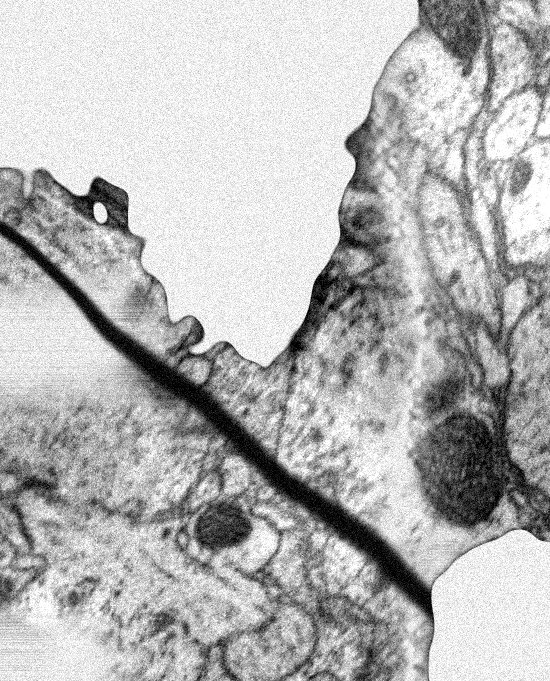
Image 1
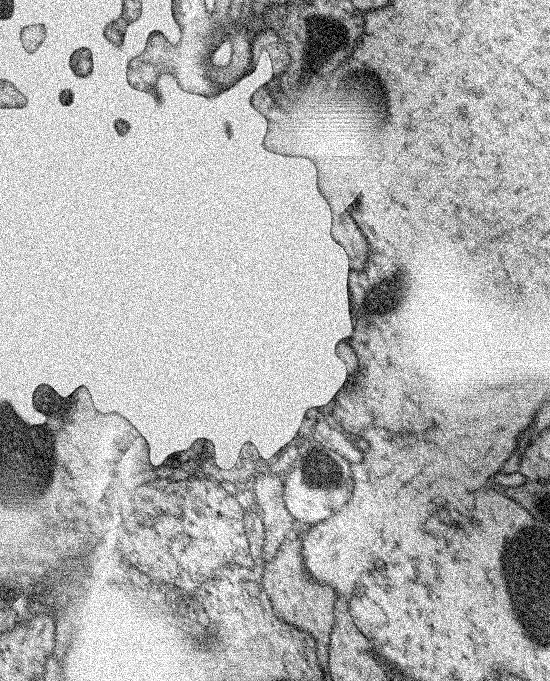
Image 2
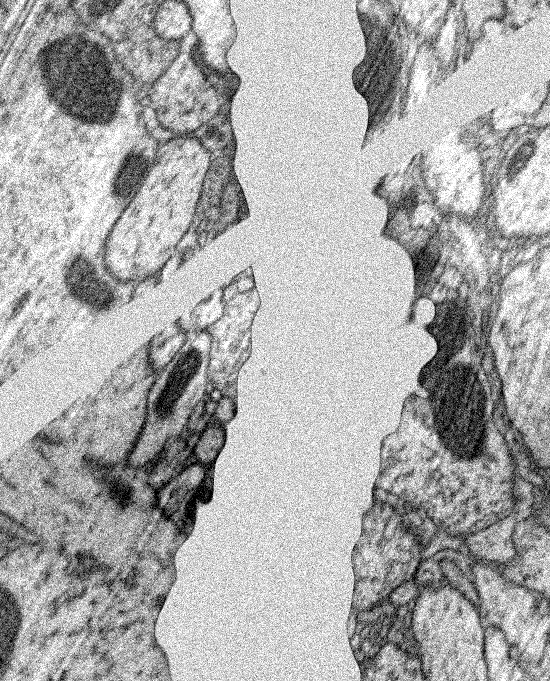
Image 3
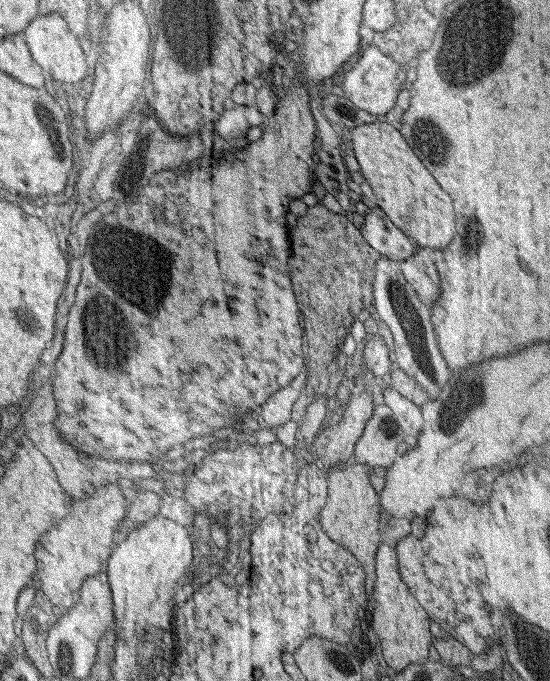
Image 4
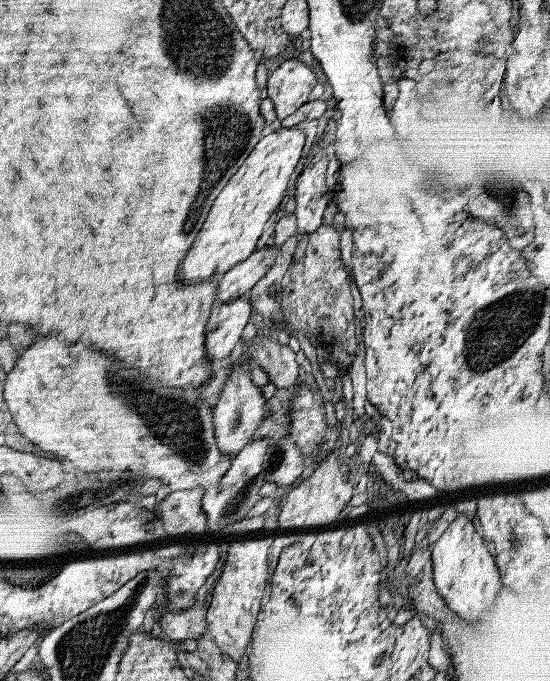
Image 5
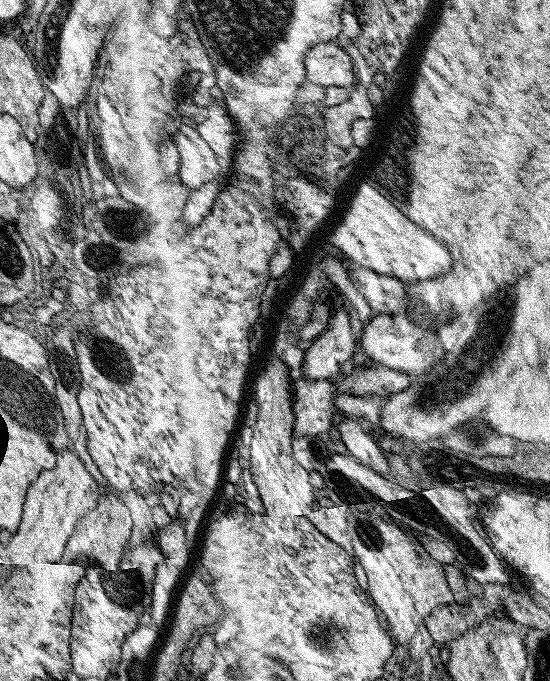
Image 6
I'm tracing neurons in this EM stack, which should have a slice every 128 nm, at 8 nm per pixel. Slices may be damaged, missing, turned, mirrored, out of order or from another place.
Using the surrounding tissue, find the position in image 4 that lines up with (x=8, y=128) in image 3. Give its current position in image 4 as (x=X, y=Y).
(x=549, y=99)

